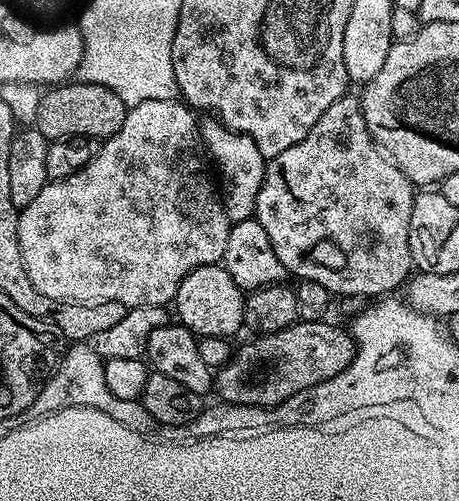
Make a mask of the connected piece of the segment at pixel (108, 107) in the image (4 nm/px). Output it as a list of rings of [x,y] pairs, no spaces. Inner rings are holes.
[[[66,81],[46,90],[39,101],[35,130],[46,141],[78,141],[77,139],[110,139],[119,129],[123,129],[127,108],[115,93],[102,87],[80,85],[75,81]]]

